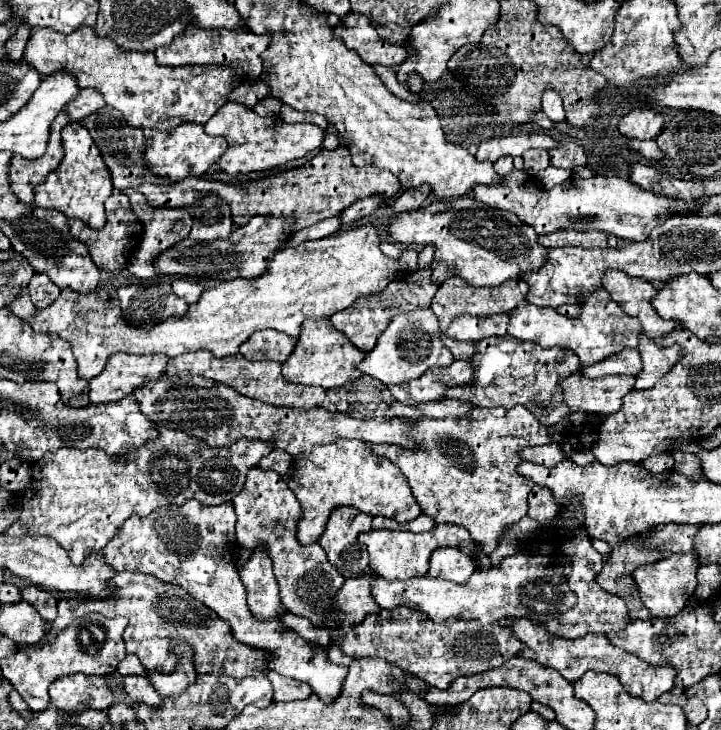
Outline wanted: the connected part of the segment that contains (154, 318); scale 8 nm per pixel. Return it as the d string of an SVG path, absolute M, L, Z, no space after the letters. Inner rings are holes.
M147 280L141 284L117 288L123 318L141 330L151 330L155 324L169 316L183 316L187 302L173 294L171 284L165 280Z

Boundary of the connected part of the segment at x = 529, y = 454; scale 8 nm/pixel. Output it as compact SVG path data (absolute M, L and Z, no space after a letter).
M557 442L545 444L545 446L533 446L533 448L523 448L519 452L521 460L529 460L535 464L543 464L543 466L555 466L557 462L563 460L563 452L561 446Z

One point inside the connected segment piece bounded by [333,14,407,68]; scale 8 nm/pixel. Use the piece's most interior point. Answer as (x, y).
(356, 31)

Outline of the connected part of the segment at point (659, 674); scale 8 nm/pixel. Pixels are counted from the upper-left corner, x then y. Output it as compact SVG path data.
M509 618L509 620L501 620L501 626L507 626L511 630L511 634L515 634L517 640L521 640L525 644L525 648L517 654L519 658L527 658L527 660L535 660L541 666L553 668L557 670L565 680L575 682L579 680L587 670L593 672L607 672L619 678L619 682L623 684L623 688L637 698L643 698L645 702L653 702L657 700L661 694L669 692L673 688L673 680L675 680L675 670L667 664L667 666L651 666L647 662L643 662L641 658L637 658L631 652L625 652L621 648L615 648L603 634L587 634L575 640L569 638L559 638L549 634L541 622L535 620L521 620L521 618Z

